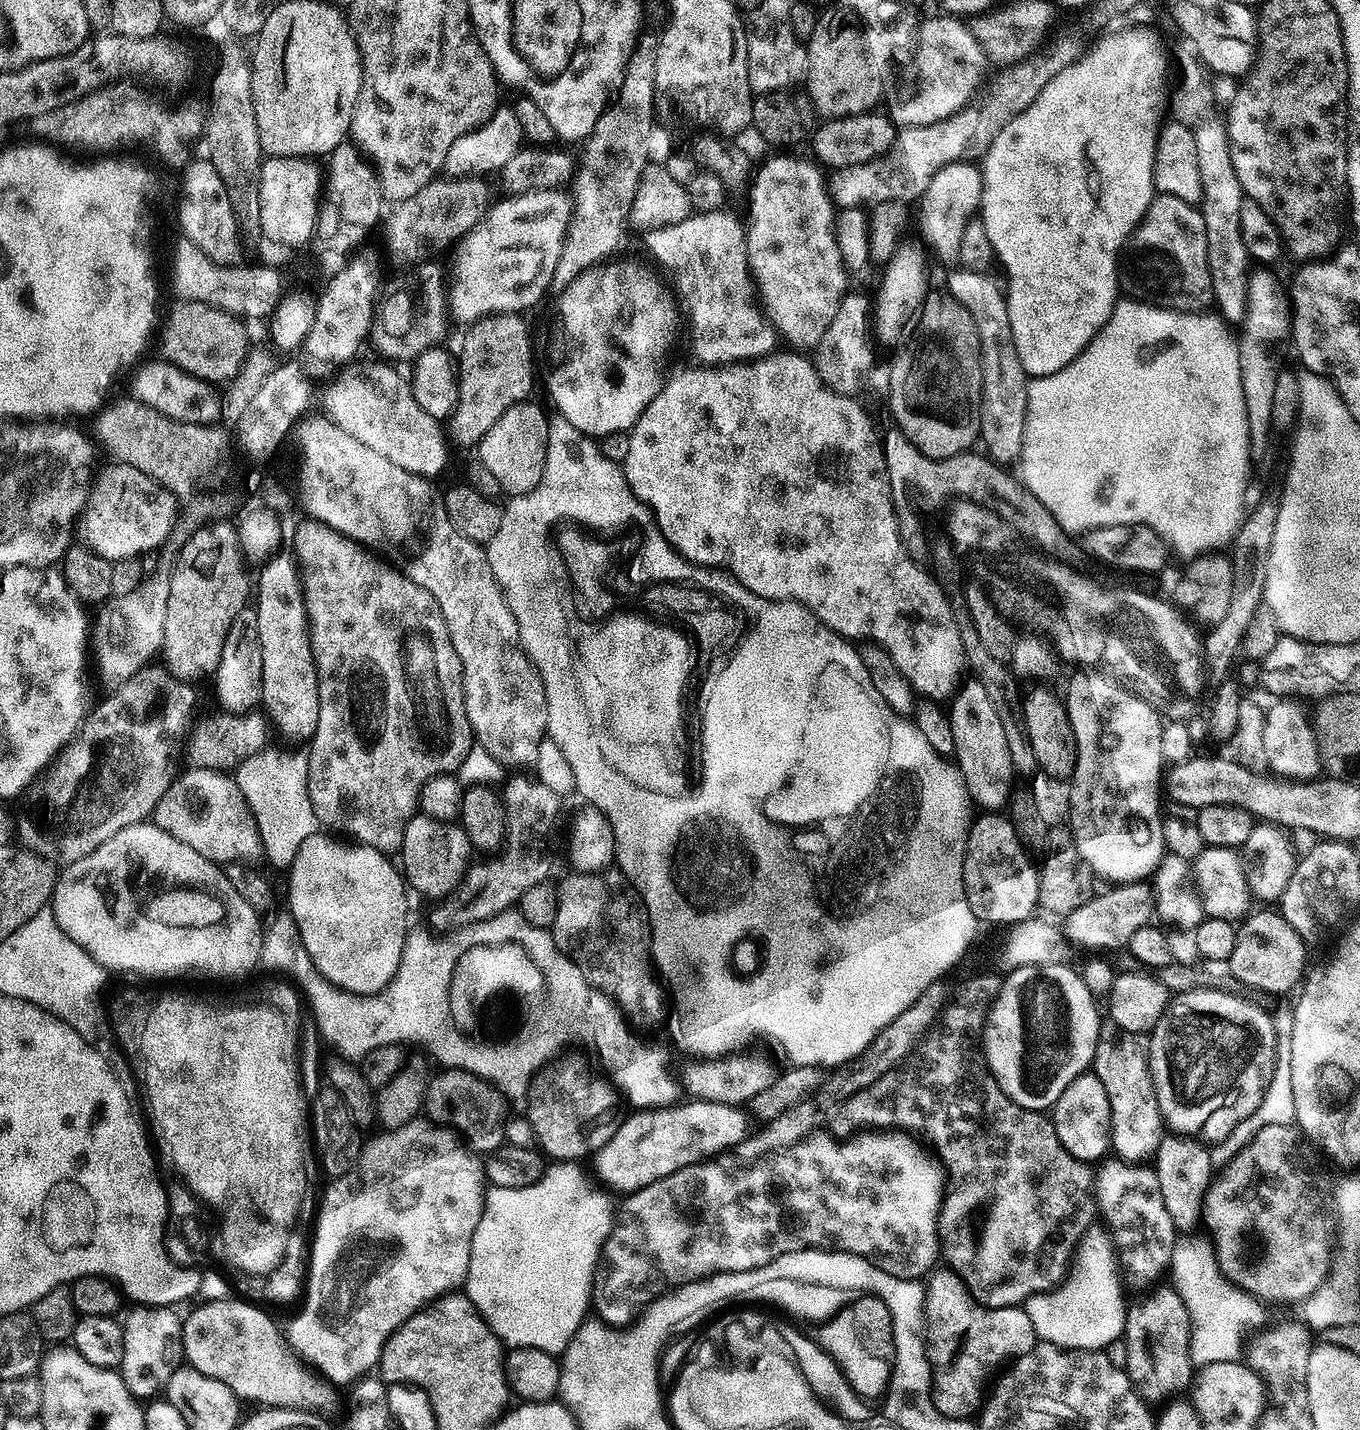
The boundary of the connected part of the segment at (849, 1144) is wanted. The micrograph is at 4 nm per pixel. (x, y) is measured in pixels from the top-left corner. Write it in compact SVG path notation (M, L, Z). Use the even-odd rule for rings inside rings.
M817 1130L809 1133L797 1144L791 1144L788 1148L782 1148L779 1151L771 1151L763 1158L751 1161L744 1166L748 1168L740 1168L737 1172L727 1172L722 1165L716 1164L717 1162L701 1162L696 1165L688 1165L668 1177L660 1178L648 1186L642 1186L641 1189L627 1193L621 1199L624 1201L615 1209L612 1228L604 1242L604 1250L600 1262L596 1266L596 1272L592 1275L590 1304L595 1315L606 1324L624 1326L629 1323L630 1317L633 1315L632 1308L639 1309L641 1306L651 1304L657 1296L667 1292L668 1289L680 1287L684 1283L695 1284L697 1281L705 1281L709 1276L717 1275L720 1272L754 1270L758 1266L766 1266L766 1262L774 1262L774 1258L778 1258L782 1254L790 1254L794 1250L806 1250L807 1248L826 1248L861 1256L874 1266L886 1270L886 1274L894 1274L894 1278L920 1280L927 1277L937 1267L936 1256L938 1260L938 1253L941 1251L938 1225L940 1205L944 1203L946 1191L946 1173L939 1159L923 1143L920 1145L915 1140L917 1137L911 1131L860 1130L857 1132L860 1133L850 1137L849 1140L835 1140L834 1137L827 1136L827 1131Z

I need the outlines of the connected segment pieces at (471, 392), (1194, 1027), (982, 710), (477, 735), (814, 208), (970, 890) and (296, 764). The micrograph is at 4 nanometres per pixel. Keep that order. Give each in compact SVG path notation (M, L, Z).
M502 312L494 316L484 316L467 329L464 345L458 351L459 381L457 404L446 420L446 436L453 445L475 449L480 440L510 410L510 406L523 404L532 392L532 340L528 337L528 324L520 314Z
M1193 987L1189 991L1181 992L1171 997L1167 1008L1160 1015L1160 1020L1153 1025L1150 1035L1146 1042L1146 1072L1150 1077L1150 1092L1154 1097L1156 1108L1160 1112L1163 1123L1172 1127L1171 1131L1175 1135L1183 1138L1199 1138L1201 1141L1207 1142L1209 1145L1216 1145L1224 1140L1238 1123L1243 1119L1251 1116L1260 1104L1260 1100L1264 1096L1266 1085L1266 1075L1264 1071L1272 1064L1272 1059L1276 1056L1276 1028L1272 1025L1270 1019L1264 1016L1264 1012L1260 1008L1255 1008L1252 1004L1247 1004L1244 1000L1239 1000L1238 995L1231 991L1219 991L1212 987Z
M970 678L961 685L951 704L954 763L962 774L964 785L968 787L968 795L979 807L980 804L984 807L981 809L1003 809L1014 792L1014 773L1010 762L1010 749L1006 746L1006 730L1002 730L1002 722L998 718L998 712L994 710L994 702L990 702L990 694L986 694L982 682Z
M439 507L432 508L428 512L428 533L424 536L424 549L409 562L408 568L406 567L406 574L412 581L420 588L425 590L433 596L438 602L442 610L442 616L446 618L448 629L450 630L450 640L454 642L454 650L458 650L460 661L462 662L462 674L464 675L464 701L466 702L466 718L470 718L470 726L472 727L472 735L475 743L481 749L484 749L486 754L492 755L500 765L507 766L512 770L524 770L522 768L535 765L538 758L538 748L543 740L546 739L548 731L548 715L544 707L546 706L546 694L542 686L542 678L536 672L535 666L524 652L524 647L520 641L518 634L518 620L514 618L514 614L510 614L510 606L504 597L505 592L498 586L498 582L494 578L494 570L490 570L490 562L488 561L487 551L481 545L476 544L470 538L466 538L462 533L453 526L448 520L447 514Z
M776 154L773 160L757 167L747 189L748 214L752 222L746 226L748 271L758 297L759 307L781 341L793 344L796 350L815 349L826 334L841 300L849 291L846 271L834 233L834 205L826 189L821 169L811 159L795 160L792 154Z
M980 814L973 819L972 827L968 829L968 841L964 847L964 893L968 899L970 910L974 910L977 921L988 924L1004 924L1003 926L1011 926L1017 924L1019 920L1027 920L1033 915L1032 911L1037 911L1038 908L1038 870L1037 867L1028 861L1026 850L1017 838L1016 831L1012 825L1011 820L1004 814Z
M265 746L238 765L234 772L234 779L238 790L242 790L246 802L254 814L254 822L258 826L258 834L264 847L263 857L266 860L268 858L269 862L276 868L291 869L302 842L306 842L306 838L310 838L318 830L314 806L310 802L310 794L308 793L307 755L302 752L296 752L292 755L279 752L278 749L271 748L271 746Z

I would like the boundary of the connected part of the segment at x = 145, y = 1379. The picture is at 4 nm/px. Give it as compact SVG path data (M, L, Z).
M132 1306L129 1309L128 1317L122 1320L124 1345L118 1371L133 1396L152 1398L159 1393L156 1392L159 1388L160 1391L167 1389L170 1374L174 1374L184 1360L184 1321L181 1313L176 1313L179 1311L172 1306Z

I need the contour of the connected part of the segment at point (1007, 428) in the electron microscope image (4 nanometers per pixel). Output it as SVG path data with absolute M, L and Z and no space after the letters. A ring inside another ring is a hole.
M954 270L948 274L948 288L946 287L947 295L950 295L958 301L959 304L970 314L970 318L974 318L974 326L978 330L978 346L980 347L980 361L982 362L982 394L980 395L980 434L979 439L984 440L984 444L987 455L991 459L995 460L997 464L1001 466L1008 466L1012 463L1019 461L1020 451L1022 450L1022 438L1024 437L1024 423L1026 422L1026 402L1028 401L1028 381L1029 376L1024 373L1024 367L1022 362L1018 362L1018 354L1016 353L1016 347L1014 346L1014 334L1010 330L1010 314L1008 313L1008 301L1006 299L1006 292L1003 287L1000 288L991 279L991 275L982 272L966 272L963 270Z

